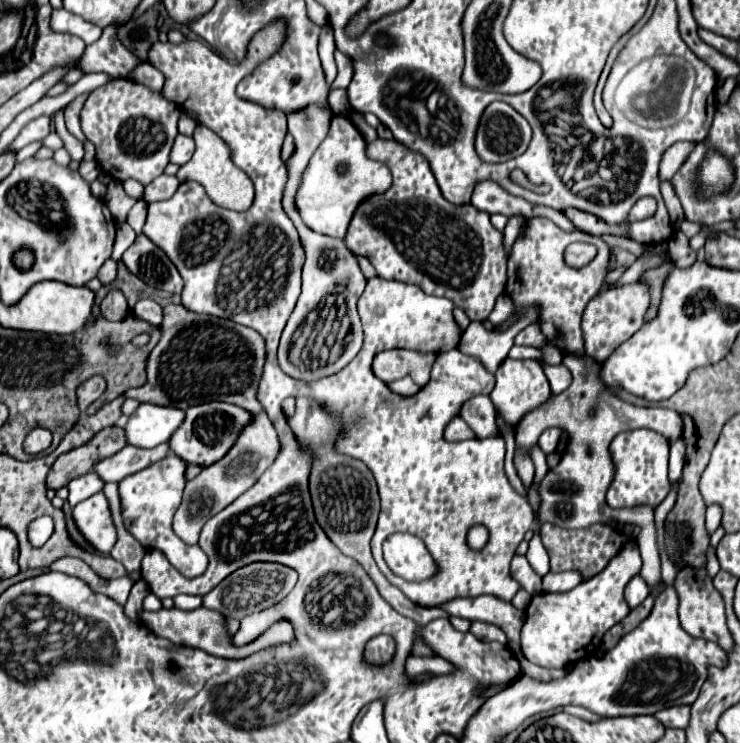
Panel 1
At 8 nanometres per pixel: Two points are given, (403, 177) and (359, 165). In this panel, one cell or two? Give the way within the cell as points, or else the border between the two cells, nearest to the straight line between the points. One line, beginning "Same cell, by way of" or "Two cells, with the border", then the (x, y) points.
Two cells, with the border (344, 239), (350, 222), (360, 204), (363, 204), (372, 196), (386, 193), (393, 182), (393, 176), (388, 165), (372, 160), (367, 155), (367, 143)

